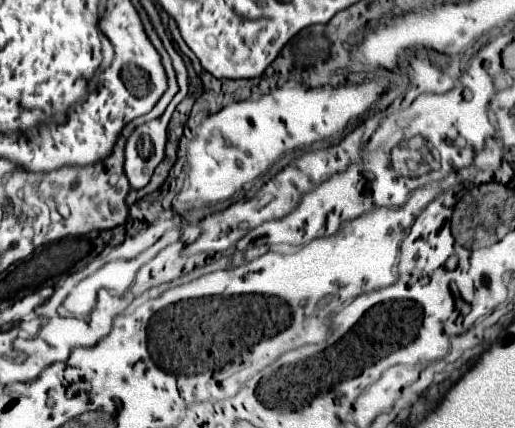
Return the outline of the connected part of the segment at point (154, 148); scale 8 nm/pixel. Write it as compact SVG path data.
M188 79L180 81L180 91L174 95L166 111L140 127L134 129L134 133L126 141L126 161L124 161L124 173L132 185L132 189L142 189L148 185L156 165L164 159L164 145L166 145L166 127L172 117L172 111L176 105L184 99L188 93Z

